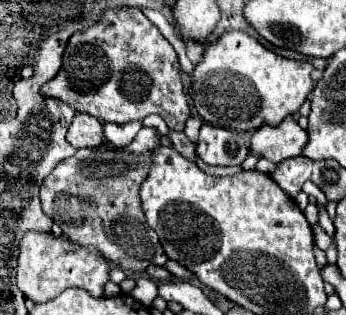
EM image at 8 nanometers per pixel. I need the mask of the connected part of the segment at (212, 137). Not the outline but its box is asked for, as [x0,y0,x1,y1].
[196,124,248,166]

